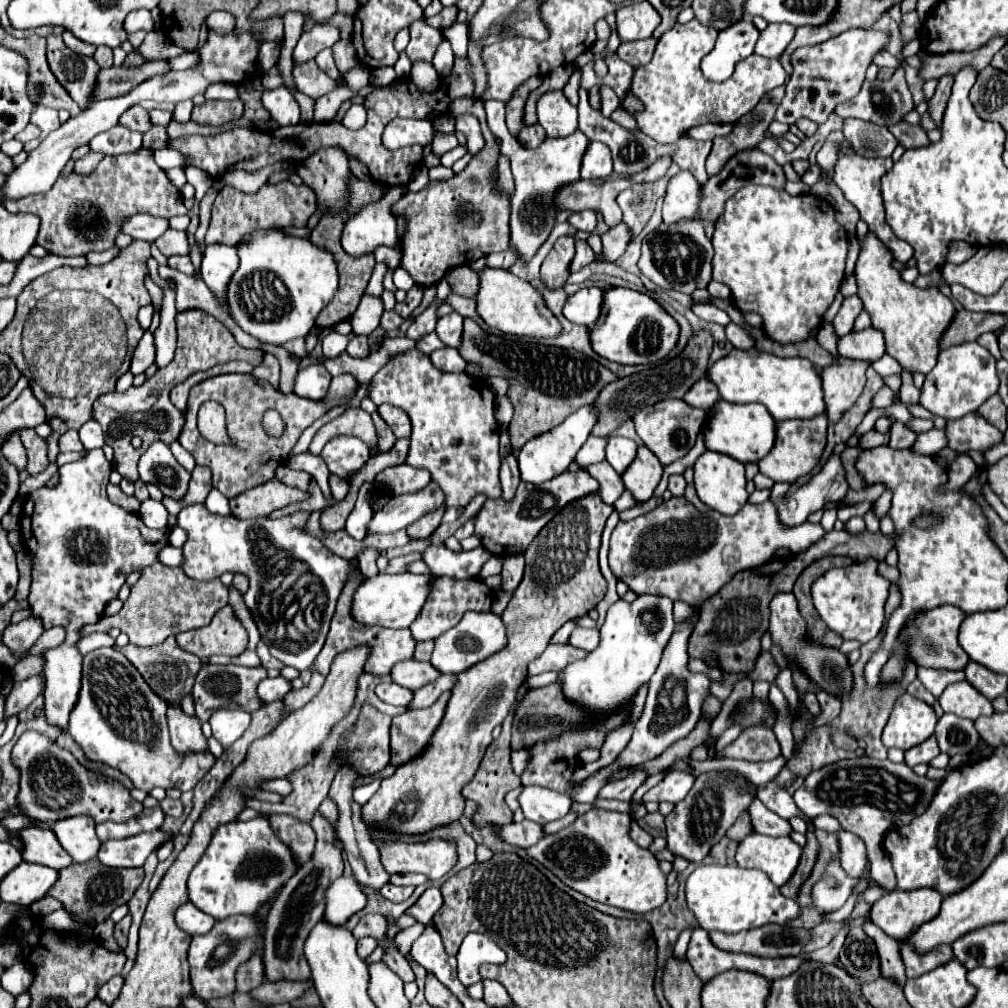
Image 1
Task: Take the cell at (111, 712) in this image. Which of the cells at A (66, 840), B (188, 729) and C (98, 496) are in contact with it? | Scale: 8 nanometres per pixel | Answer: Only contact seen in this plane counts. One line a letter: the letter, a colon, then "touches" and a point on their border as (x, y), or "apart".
A: apart
B: touches (170, 739)
C: touches (78, 693)

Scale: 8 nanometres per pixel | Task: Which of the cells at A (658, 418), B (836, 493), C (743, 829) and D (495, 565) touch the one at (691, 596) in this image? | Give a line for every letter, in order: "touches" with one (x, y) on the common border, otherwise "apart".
A: apart
B: touches (785, 524)
C: apart
D: apart

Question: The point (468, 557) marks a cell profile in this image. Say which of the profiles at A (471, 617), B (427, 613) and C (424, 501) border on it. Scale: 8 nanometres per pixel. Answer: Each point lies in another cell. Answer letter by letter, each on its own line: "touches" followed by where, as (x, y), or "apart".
A: apart
B: touches (455, 579)
C: apart

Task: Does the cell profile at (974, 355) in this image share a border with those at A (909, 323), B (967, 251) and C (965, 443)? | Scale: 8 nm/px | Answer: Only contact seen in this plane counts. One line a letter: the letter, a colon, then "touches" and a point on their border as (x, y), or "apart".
A: touches (936, 361)
B: apart
C: touches (961, 416)

